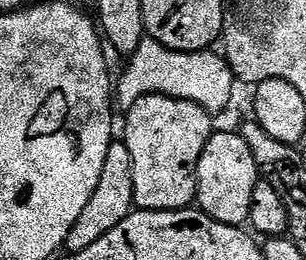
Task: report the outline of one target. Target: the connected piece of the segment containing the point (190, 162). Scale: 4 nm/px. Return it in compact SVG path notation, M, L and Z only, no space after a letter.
M153 95L140 98L124 117L126 117L124 143L128 146L128 154L132 154L135 209L143 212L175 212L178 208L191 207L198 194L200 154L204 154L204 146L210 141L216 128L210 113L196 102Z

